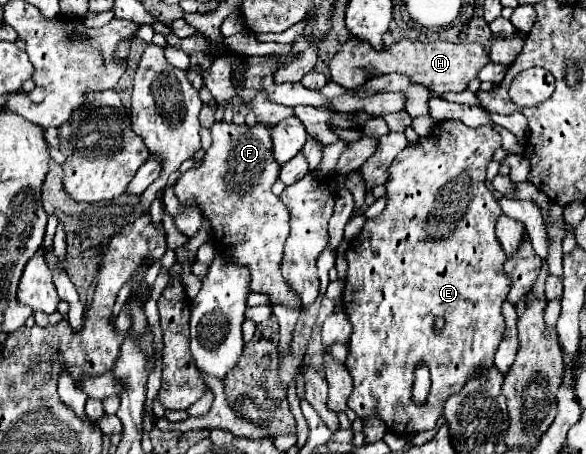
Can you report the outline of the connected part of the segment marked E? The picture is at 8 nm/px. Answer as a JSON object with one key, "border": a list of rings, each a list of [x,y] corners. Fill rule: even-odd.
{"border":[[[441,121],[435,125],[433,133],[421,139],[421,145],[409,145],[407,149],[403,149],[399,153],[397,159],[393,159],[393,163],[389,165],[389,177],[385,181],[385,189],[387,189],[387,205],[383,209],[381,215],[377,215],[375,219],[367,219],[367,225],[361,229],[359,237],[355,241],[351,241],[351,245],[345,251],[345,259],[347,259],[347,277],[345,277],[345,289],[343,289],[343,305],[345,305],[345,313],[349,315],[349,321],[353,325],[353,333],[349,339],[349,355],[345,359],[345,367],[353,377],[353,393],[349,397],[349,407],[357,413],[357,417],[361,419],[369,419],[369,417],[377,417],[387,425],[387,431],[407,437],[407,435],[415,435],[421,431],[429,431],[435,427],[437,419],[443,415],[443,405],[445,401],[453,395],[459,393],[463,389],[463,385],[475,375],[477,369],[489,369],[493,367],[493,357],[497,351],[497,345],[501,343],[501,337],[505,333],[505,319],[501,313],[501,305],[511,289],[511,279],[505,275],[503,271],[503,249],[495,237],[495,223],[497,217],[501,215],[501,207],[497,203],[497,199],[493,193],[485,187],[485,165],[493,159],[493,151],[501,147],[501,137],[491,129],[491,127],[479,127],[479,129],[471,129],[465,127],[459,121]],[[437,317],[445,319],[445,325],[441,331],[433,329],[433,321]],[[419,365],[427,365],[431,371],[431,391],[427,397],[425,405],[415,405],[411,401],[411,387],[413,387],[413,373],[415,367]]]}

